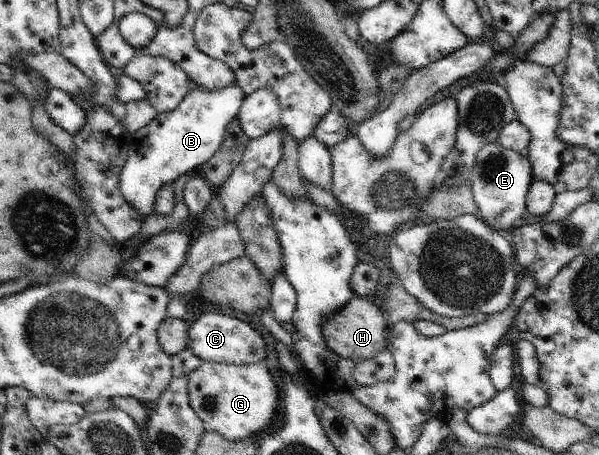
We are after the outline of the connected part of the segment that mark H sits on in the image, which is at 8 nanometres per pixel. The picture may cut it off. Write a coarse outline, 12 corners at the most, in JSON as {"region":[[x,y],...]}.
{"region":[[352,298],[327,316],[323,336],[342,359],[372,360],[387,349],[388,321]]}

